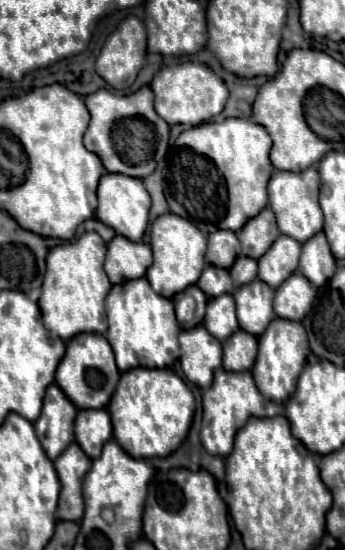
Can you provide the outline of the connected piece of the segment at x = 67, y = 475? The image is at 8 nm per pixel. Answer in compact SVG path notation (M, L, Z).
M70 443L68 449L54 461L58 479L62 483L60 499L58 499L58 519L80 521L84 515L82 501L82 479L88 473L92 461L84 451L80 451L78 443Z

